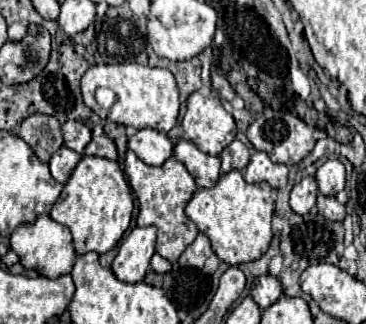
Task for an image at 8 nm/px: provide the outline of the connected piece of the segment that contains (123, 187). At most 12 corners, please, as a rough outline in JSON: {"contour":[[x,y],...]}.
{"contour":[[82,155],[50,217],[78,255],[128,229],[132,191],[112,159]]}

